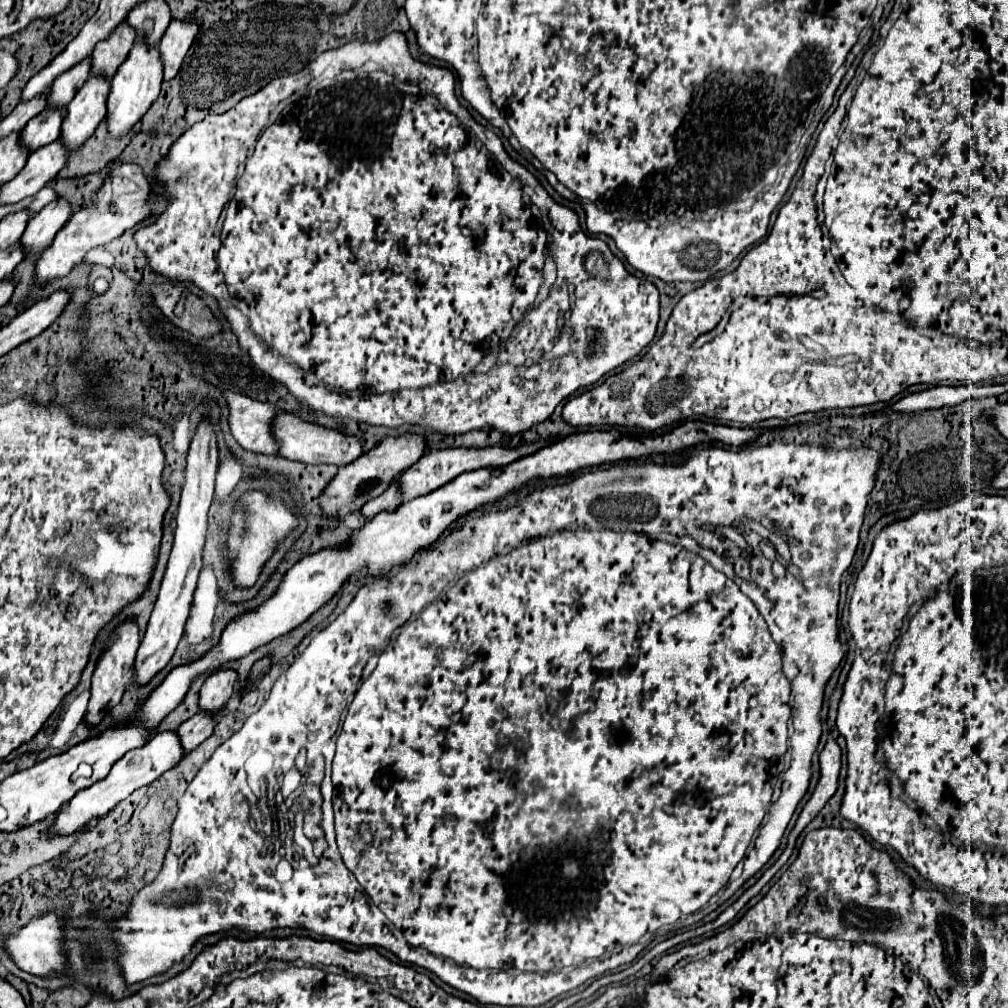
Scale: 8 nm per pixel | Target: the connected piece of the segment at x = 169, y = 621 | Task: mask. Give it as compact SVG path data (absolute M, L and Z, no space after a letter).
M201 421L197 427L197 433L189 445L187 451L187 481L181 491L181 503L177 509L177 527L175 527L175 543L173 551L167 563L167 571L161 583L161 591L155 603L155 609L151 613L145 639L141 641L141 647L137 651L135 661L135 681L145 685L151 681L151 677L161 671L169 659L175 653L177 643L181 641L185 623L189 619L189 609L193 603L193 593L197 587L197 577L203 563L203 545L205 545L205 533L207 533L207 517L209 507L213 501L213 487L215 487L215 475L217 475L217 437L213 433L213 427L207 421Z

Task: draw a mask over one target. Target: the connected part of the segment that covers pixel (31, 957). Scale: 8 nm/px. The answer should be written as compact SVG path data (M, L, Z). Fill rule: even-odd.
M51 911L51 913L45 913L43 917L37 917L33 919L29 925L25 925L21 931L17 931L13 937L9 937L5 941L5 947L9 951L9 955L13 957L13 961L27 973L31 975L39 975L39 977L45 977L45 975L51 975L51 973L57 973L57 971L63 971L63 965L65 965L65 953L63 953L63 947L61 947L61 917L63 913L61 911Z

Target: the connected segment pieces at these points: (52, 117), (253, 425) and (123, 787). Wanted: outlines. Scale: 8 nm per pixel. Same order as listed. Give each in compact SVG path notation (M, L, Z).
M45 107L21 131L21 135L19 135L21 145L27 147L29 151L35 151L35 149L39 149L47 143L57 141L59 133L61 133L61 121L63 121L63 111L61 109Z
M223 391L229 405L229 429L235 441L253 453L277 453L277 443L269 435L269 423L279 409L241 393Z
M161 731L157 733L149 743L145 743L139 749L133 749L113 765L109 775L97 783L93 783L89 789L79 791L67 805L61 807L61 813L57 815L57 823L53 825L53 833L75 833L83 825L87 825L95 817L107 815L119 801L123 801L127 795L131 795L135 789L149 785L149 781L155 781L165 771L173 769L185 755L185 749L181 749L181 743L177 741L177 731Z

